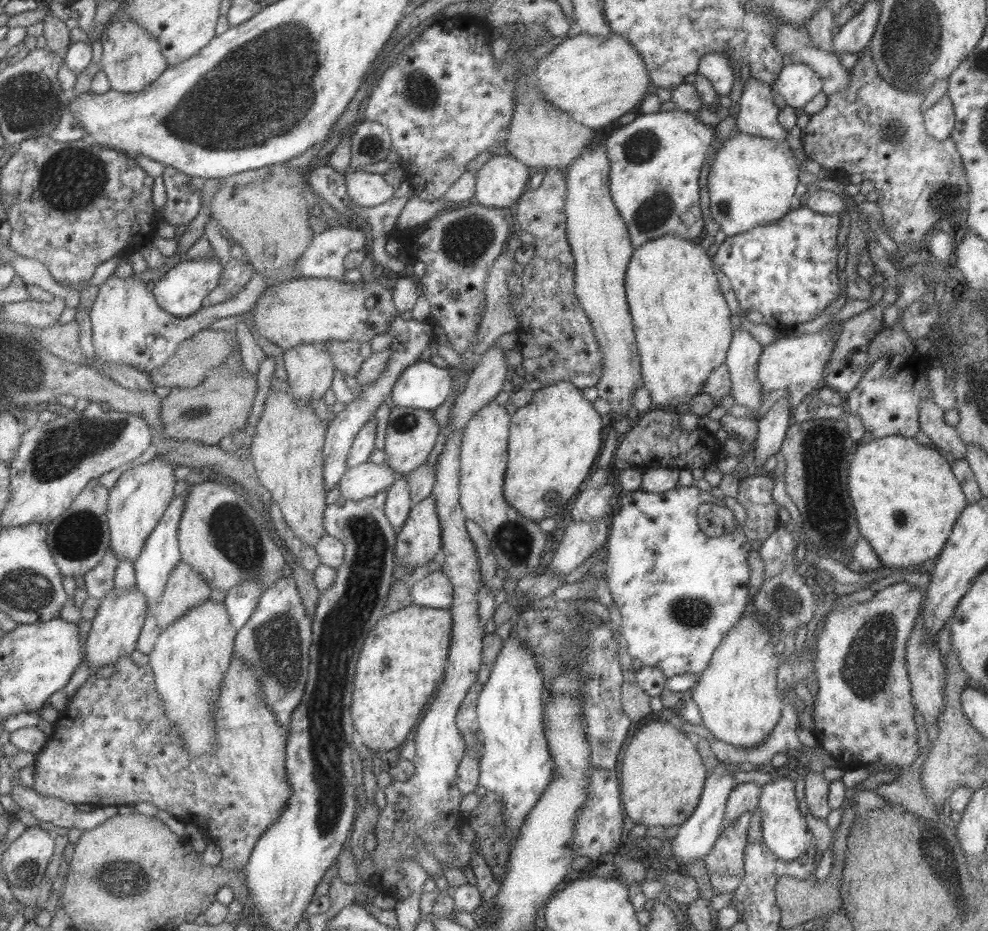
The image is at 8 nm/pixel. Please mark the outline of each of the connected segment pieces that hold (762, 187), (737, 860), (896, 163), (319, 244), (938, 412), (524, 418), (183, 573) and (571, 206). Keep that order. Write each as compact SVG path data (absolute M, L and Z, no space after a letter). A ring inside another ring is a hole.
M738 133L723 140L717 151L711 147L710 152L715 152L706 184L710 217L725 236L775 222L793 206L800 169L785 141Z
M747 811L722 827L703 858L715 896L732 893L744 878L744 846L749 818L751 812Z
M869 44L860 51L861 52L857 53L859 60L855 62L855 65L849 71L848 85L836 93L826 95L825 106L817 113L812 114L808 119L808 123L801 129L802 148L807 158L820 164L823 170L825 170L825 173L829 176L848 177L852 174L860 174L862 180L871 180L873 183L872 191L876 192L879 196L876 202L877 210L879 210L879 214L881 214L882 228L885 228L884 232L886 232L889 238L897 245L896 253L889 252L890 259L894 260L895 256L901 258L901 256L910 251L908 244L921 244L921 238L923 238L929 230L934 229L933 226L935 226L939 220L943 220L943 218L945 219L946 217L950 218L951 214L958 210L965 210L968 202L969 185L960 154L957 152L956 146L954 145L954 140L949 136L946 139L938 141L927 134L926 128L924 127L924 118L922 112L919 110L919 106L921 106L921 102L923 102L923 98L925 98L926 94L921 91L897 90L897 88L889 84L889 82L884 81L882 76L877 74L877 68L875 68L873 60L871 60L871 56L869 56Z
M342 223L339 227L329 227L312 236L312 241L294 262L292 270L305 277L327 277L348 282L343 277L343 257L366 249L365 242L367 232L363 229L349 228Z
M923 400L923 402L919 404L919 429L931 440L931 445L946 457L953 458L953 460L964 458L965 444L959 439L955 427L948 426L944 423L943 417L944 410L938 408L932 400Z
M554 382L551 386L537 389L526 406L517 408L510 416L507 442L507 470L503 480L502 493L505 502L523 518L540 521L558 517L578 494L581 483L586 482L589 470L601 449L601 416L581 395L581 389L570 382Z
M180 558L168 574L162 597L154 611L158 629L168 627L173 620L203 602L209 592L207 583Z
M597 136L596 139L592 140L592 143L589 144L588 147L584 148L584 151L578 156L575 157L569 164L565 170L565 234L567 237L567 242L570 246L570 251L574 256L574 291L582 309L585 311L587 318L590 320L590 325L592 326L592 331L594 332L596 341L598 342L600 351L602 352L602 375L600 379L597 381L596 388L598 397L607 403L609 403L610 410L617 414L621 414L624 417L632 417L633 409L631 409L631 395L633 391L639 386L643 385L642 376L640 373L640 360L638 355L638 350L636 347L635 337L633 334L633 325L631 324L631 317L628 313L626 294L624 289L624 278L625 271L628 260L630 259L631 253L633 252L633 246L631 246L627 227L619 213L615 209L614 203L610 198L610 192L608 189L608 172L609 172L609 159L606 153L605 139L601 139Z

